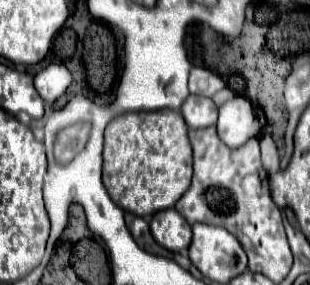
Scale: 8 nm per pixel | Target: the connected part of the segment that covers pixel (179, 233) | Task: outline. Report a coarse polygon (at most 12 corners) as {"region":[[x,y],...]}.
{"region":[[175,209],[155,213],[151,233],[173,253],[191,243],[191,225]]}

